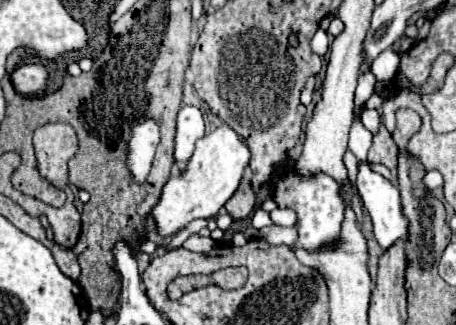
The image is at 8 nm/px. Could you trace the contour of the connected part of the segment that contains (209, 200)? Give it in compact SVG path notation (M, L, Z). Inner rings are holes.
M222 122L216 130L200 138L188 162L188 170L184 174L170 176L168 184L162 190L160 202L152 210L158 234L170 236L186 228L196 218L214 218L218 210L238 190L244 166L248 166L248 162L250 162L250 150L246 146L246 140L238 132L234 132L228 124Z

